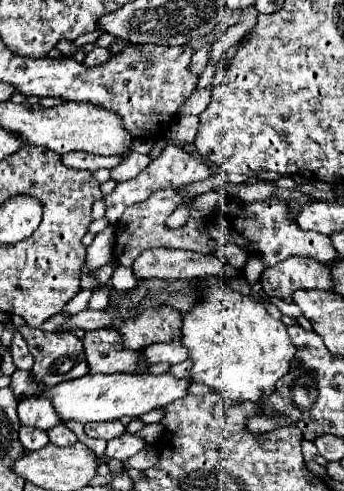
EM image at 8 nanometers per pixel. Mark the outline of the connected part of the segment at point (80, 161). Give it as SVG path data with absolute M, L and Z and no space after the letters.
M63 154L61 162L69 168L79 168L79 170L99 170L99 168L115 168L119 162L123 160L123 156L97 156L97 154Z

